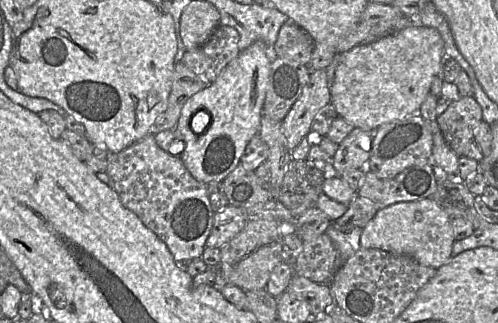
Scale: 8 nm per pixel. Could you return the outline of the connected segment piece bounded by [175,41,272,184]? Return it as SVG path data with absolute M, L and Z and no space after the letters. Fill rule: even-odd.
M256 41L240 51L214 82L184 104L175 128L184 142L179 157L187 171L199 182L209 184L223 181L240 163L248 142L259 133L271 62L270 48ZM192 118L193 122L200 119L198 124L208 120L201 133L193 130Z

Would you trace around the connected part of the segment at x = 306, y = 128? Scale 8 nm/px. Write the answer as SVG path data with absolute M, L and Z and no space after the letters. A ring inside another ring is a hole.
M326 70L311 71L300 97L282 121L282 131L290 150L309 134L315 116L329 103L331 103L331 84Z

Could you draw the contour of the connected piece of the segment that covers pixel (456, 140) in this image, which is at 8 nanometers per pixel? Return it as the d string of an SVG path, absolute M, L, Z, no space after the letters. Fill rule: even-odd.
M473 96L453 101L437 117L437 123L447 145L460 157L474 139L474 133L482 120L482 108Z

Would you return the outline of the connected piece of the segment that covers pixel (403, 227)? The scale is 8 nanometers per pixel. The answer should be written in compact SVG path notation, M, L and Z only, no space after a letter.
M431 197L399 202L378 210L362 229L360 237L360 246L363 249L380 249L395 255L408 256L434 269L440 268L453 257L454 242L451 217Z

